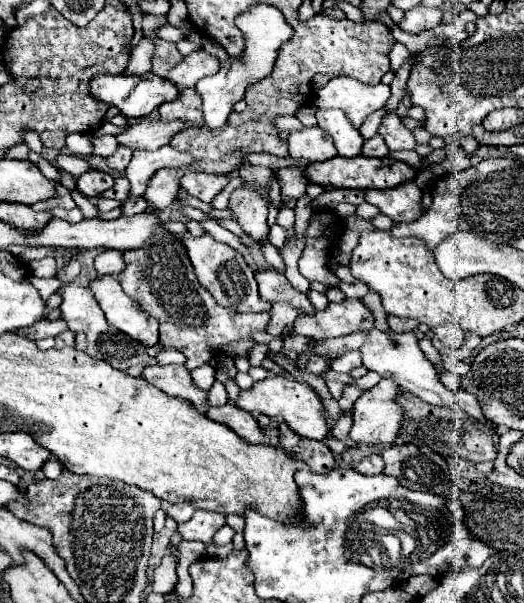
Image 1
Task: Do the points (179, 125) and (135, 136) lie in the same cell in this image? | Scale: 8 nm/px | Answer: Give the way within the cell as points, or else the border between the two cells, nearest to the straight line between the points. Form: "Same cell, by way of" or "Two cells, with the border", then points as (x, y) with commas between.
Same cell, by way of (157, 135)

